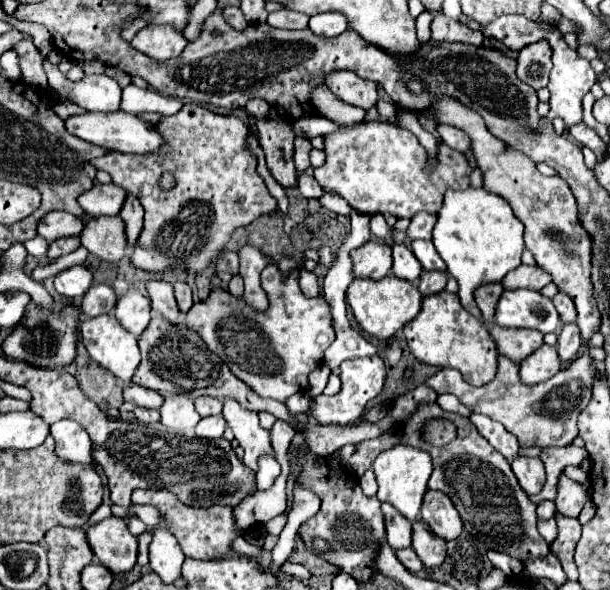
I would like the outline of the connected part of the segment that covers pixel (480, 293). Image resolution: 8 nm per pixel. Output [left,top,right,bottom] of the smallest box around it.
[475,282,503,324]

